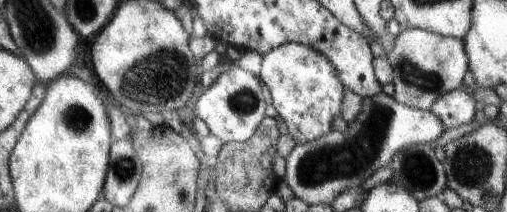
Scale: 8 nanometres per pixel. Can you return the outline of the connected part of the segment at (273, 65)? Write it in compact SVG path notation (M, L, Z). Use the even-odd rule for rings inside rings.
M285 44L262 56L259 75L268 101L285 121L288 134L297 144L315 141L331 131L331 122L340 115L343 94L347 89L339 79L335 66L323 54L310 46Z

